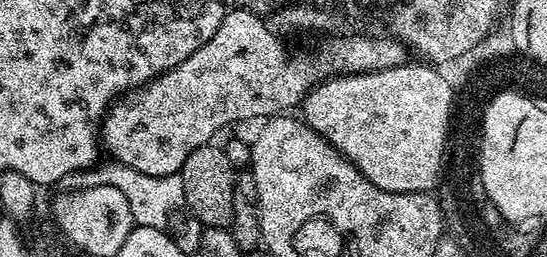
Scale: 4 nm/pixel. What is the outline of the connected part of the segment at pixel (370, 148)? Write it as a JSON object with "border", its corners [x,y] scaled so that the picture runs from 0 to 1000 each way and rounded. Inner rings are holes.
{"border":[[[746,237],[737,261],[718,261],[717,268],[702,268],[700,276],[665,284],[664,292],[614,292],[609,307],[590,307],[580,339],[567,350],[548,405],[550,459],[570,506],[585,518],[596,541],[596,553],[605,556],[642,634],[651,638],[662,661],[662,673],[673,689],[673,704],[680,704],[680,720],[687,720],[695,735],[715,743],[717,751],[753,751],[755,743],[786,751],[795,739],[792,704],[793,685],[801,669],[801,626],[808,576],[808,529],[815,494],[815,440],[823,401],[823,335],[826,323],[824,311],[815,311],[801,280],[806,272],[799,257],[764,245]]]}

